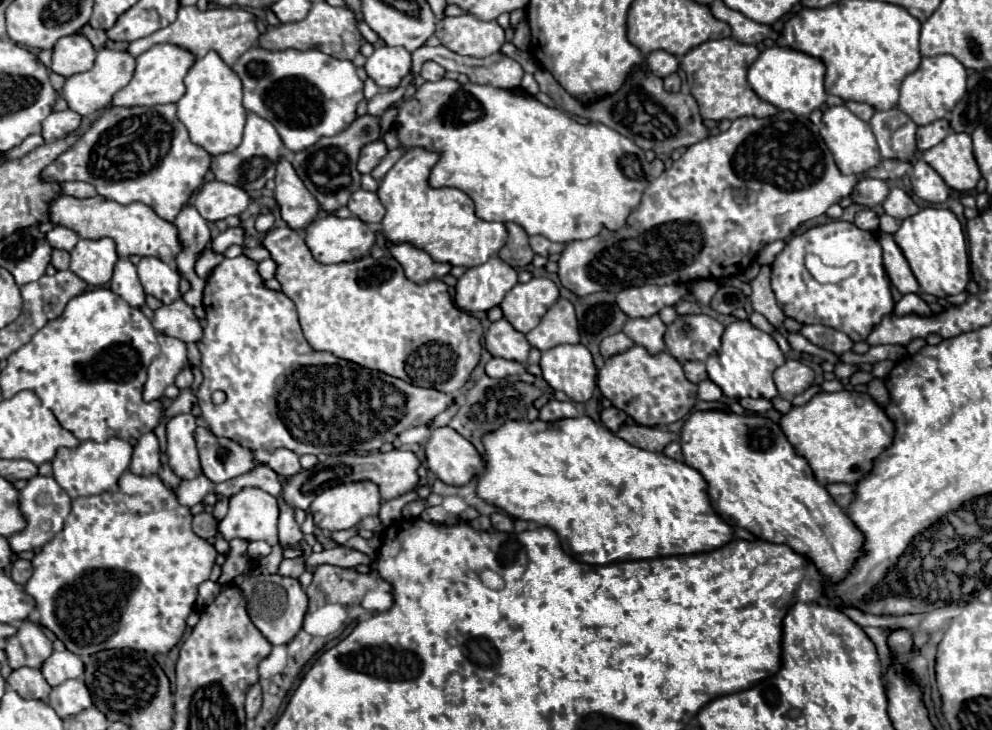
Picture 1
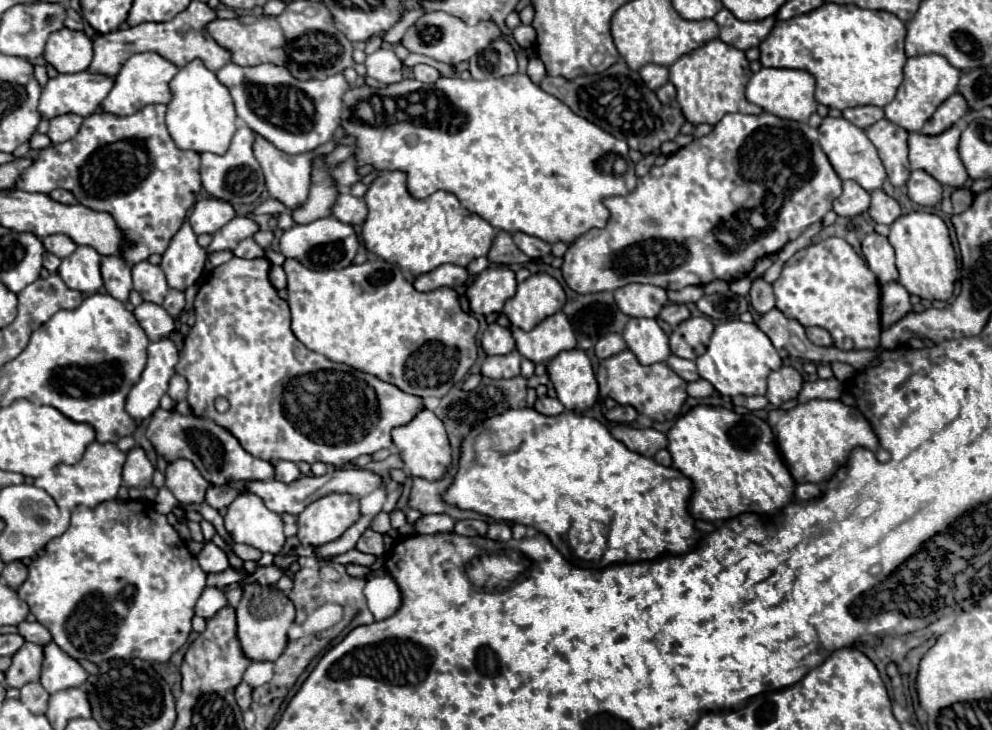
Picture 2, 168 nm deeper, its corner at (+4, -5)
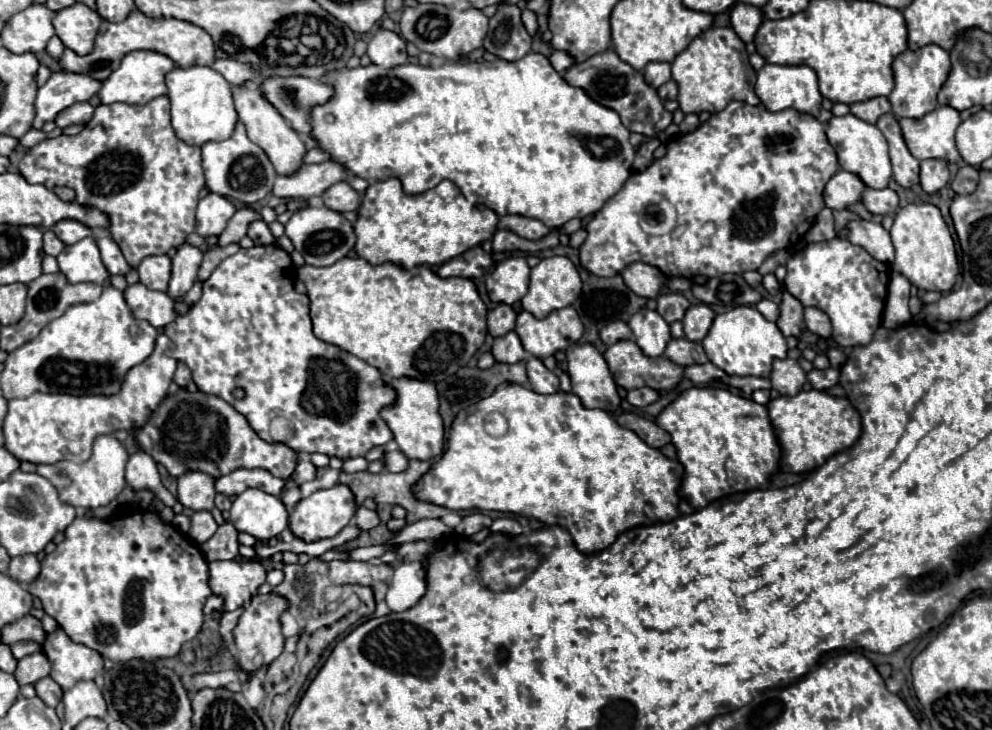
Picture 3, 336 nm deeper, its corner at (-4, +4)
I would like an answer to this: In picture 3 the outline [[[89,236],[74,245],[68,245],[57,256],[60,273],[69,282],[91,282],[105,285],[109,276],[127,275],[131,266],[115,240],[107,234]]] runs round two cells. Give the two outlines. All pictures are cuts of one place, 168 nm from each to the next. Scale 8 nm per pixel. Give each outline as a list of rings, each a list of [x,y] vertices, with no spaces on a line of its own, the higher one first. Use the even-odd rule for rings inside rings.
[[[101,234],[105,237],[97,236],[96,242],[99,247],[100,257],[105,264],[108,273],[112,276],[127,275],[131,271],[131,266],[127,263],[123,252],[115,240],[107,234]]]
[[[89,236],[81,239],[74,245],[68,245],[57,256],[60,273],[63,273],[69,282],[91,282],[105,285],[109,280],[105,264],[100,257],[96,237]]]

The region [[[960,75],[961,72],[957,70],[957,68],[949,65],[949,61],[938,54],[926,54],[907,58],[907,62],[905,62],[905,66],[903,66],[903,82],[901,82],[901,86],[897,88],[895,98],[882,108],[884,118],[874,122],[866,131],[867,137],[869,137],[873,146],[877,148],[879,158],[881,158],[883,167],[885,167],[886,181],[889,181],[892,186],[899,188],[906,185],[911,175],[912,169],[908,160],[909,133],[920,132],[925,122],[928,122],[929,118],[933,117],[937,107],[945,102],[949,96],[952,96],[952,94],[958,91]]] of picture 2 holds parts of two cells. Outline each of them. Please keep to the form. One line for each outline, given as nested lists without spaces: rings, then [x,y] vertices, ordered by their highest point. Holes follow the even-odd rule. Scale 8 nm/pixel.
[[[938,54],[908,57],[903,66],[903,82],[897,88],[895,98],[882,108],[885,119],[905,128],[907,132],[920,132],[925,122],[933,117],[937,107],[958,91],[960,75],[957,68],[949,65],[949,61]]]
[[[885,119],[874,122],[866,131],[867,137],[877,148],[886,170],[886,181],[896,188],[906,185],[911,175],[908,160],[908,136],[905,128]]]

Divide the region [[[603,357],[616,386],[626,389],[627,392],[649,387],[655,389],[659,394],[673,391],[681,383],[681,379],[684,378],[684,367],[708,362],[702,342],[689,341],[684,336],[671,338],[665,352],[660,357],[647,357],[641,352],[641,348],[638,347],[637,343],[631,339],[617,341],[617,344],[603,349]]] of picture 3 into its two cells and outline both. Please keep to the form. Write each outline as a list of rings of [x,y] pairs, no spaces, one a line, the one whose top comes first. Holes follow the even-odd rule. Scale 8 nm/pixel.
[[[684,336],[671,338],[663,356],[668,357],[670,361],[681,365],[681,367],[689,367],[708,362],[702,342],[689,341]]]
[[[631,339],[617,341],[617,344],[603,349],[603,357],[616,386],[626,389],[627,392],[649,387],[662,394],[673,391],[681,383],[681,379],[684,378],[684,367],[673,363],[673,361],[670,361],[668,357],[663,355],[655,358],[647,357],[647,355],[641,352],[641,348],[638,347],[637,343]]]

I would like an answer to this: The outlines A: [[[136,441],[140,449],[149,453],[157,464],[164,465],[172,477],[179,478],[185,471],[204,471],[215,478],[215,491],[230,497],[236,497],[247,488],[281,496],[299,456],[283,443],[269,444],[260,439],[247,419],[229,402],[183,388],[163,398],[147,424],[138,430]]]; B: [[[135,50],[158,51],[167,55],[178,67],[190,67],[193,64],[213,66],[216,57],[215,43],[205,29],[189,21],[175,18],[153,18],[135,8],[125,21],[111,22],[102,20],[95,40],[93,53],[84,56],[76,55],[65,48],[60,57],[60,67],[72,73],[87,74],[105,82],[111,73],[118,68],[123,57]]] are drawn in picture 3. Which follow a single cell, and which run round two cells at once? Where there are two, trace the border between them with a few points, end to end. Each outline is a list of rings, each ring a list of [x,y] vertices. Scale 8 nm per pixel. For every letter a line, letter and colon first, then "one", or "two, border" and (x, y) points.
A: two, border (215, 478), (237, 468), (260, 467), (286, 480)
B: one

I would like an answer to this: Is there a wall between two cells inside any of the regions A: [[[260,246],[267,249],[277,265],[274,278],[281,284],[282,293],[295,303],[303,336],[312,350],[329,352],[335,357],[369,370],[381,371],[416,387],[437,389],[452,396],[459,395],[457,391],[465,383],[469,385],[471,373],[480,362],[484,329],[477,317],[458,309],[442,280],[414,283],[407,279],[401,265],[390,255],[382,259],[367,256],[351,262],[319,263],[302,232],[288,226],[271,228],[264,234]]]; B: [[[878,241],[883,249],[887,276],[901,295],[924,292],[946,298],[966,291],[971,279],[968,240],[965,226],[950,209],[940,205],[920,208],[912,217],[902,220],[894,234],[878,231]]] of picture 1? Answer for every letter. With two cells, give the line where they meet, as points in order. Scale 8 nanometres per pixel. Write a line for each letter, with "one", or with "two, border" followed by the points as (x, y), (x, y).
A: one
B: two, border (893, 234), (894, 242), (904, 256), (921, 292)

